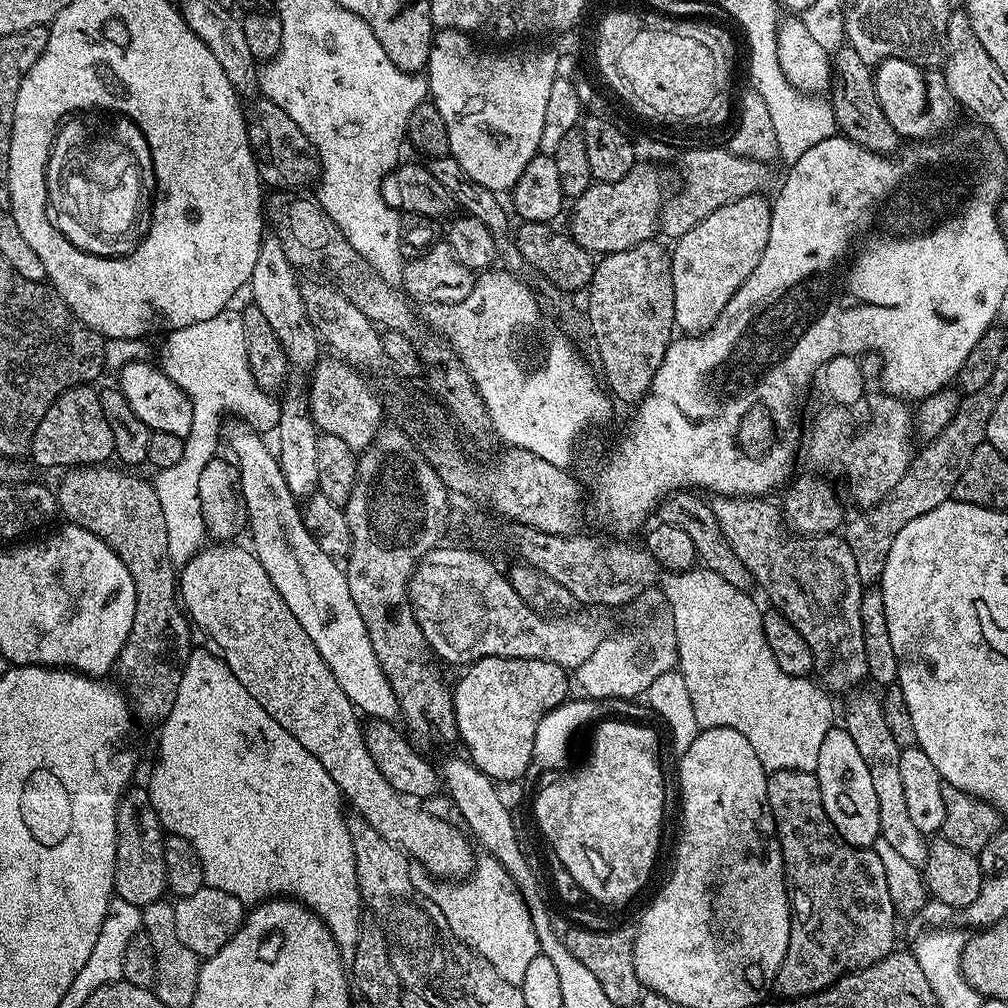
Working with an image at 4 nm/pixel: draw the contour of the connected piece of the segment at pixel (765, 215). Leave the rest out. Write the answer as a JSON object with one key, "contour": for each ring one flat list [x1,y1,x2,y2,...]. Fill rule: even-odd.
{"contour":[[763,195,747,196,746,198,738,198,734,202,730,202,726,206,722,206,718,210,714,210,714,214,710,214,702,222,698,222,698,226,694,226,690,230,686,230,686,234,682,234,676,241,676,249,671,249,672,258,672,277,674,278,674,318,676,319,676,328,684,334,699,334,708,331,720,316,720,311,726,306,726,302,730,302,730,298,734,298,734,294,746,282,746,278,750,278,750,274,754,274,754,266,758,266,758,262,762,262,762,254,766,250,766,242,770,242,770,218,772,217,771,203,762,198]]}

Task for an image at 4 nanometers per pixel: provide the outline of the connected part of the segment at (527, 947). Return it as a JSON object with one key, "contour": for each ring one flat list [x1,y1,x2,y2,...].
{"contour":[[487,858,472,868,470,875,448,896,446,911,450,930,468,945,477,956,483,957,511,984,520,985,530,962,541,955,536,937,532,909,515,879,495,858]]}

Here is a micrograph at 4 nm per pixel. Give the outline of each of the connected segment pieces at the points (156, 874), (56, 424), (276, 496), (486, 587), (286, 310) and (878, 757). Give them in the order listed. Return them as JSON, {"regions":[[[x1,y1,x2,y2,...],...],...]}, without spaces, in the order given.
{"regions":[[[129,787,116,805,116,865,114,892,117,897,143,910,147,904,161,899,168,888,166,858,164,857,165,831,148,797,147,787]],[[81,386,66,390,46,410,32,435,30,460,38,467,72,470,77,466,100,466,113,459,114,433,110,431,110,422,106,422,106,414,102,414,100,392,94,389]],[[246,432,233,442,231,453,240,470,246,528,249,533,252,531,251,551,262,562,262,570,270,574,274,590,282,594,282,602,290,606,290,614,298,618,357,713,375,720,399,717,400,707,386,674,382,674,382,666,378,666,378,654,374,654,370,634,366,634,366,622,362,622,358,606,350,598,347,571,341,565,339,568,334,557,326,554,310,530,306,530,298,497,286,484,277,453,268,449,259,436]],[[437,546,431,552,427,552,424,557,416,561,416,568,412,571,412,576,408,579,408,600,412,604,412,613,418,622,418,626,424,635,424,641,428,644,429,649,437,657,441,656,448,664,460,664,459,666,467,666,475,661,486,658,487,656,509,656,510,658,526,658,527,660,545,660,546,662,554,662,560,664,566,670,575,670,586,662,590,654,597,649,602,637,601,630,595,628,592,624,583,624,580,620,556,620,557,618,545,618,539,616,533,608,526,606,526,602,522,602,522,598,518,598,518,594,514,594,514,586,511,579,507,575,504,576,483,556,483,551,477,550,475,547,468,548,444,548,445,546]],[[271,234,265,235,258,250,258,262,254,262,250,281,250,289,252,288,250,300,258,306,258,310,262,310,266,322,270,322,270,330,274,330,284,351,287,367,289,369,292,367,298,375,304,376,307,372,317,371,322,360,320,357,322,344,316,335,316,327,306,314,306,306,300,293,301,281,296,280,296,276,298,276,297,269,293,268,292,263,286,258,286,250,282,250,280,239]],[[860,692,848,700,844,708,842,727,854,738,862,759,866,762,866,770,870,770,870,783,874,786,874,794,878,798,878,822,880,823,879,839,890,842,906,862,915,868,923,869,928,861,928,845,925,833,914,827,910,813,906,807,906,793,902,787,902,778,898,767,901,748,894,742,894,734,890,734,886,726,886,718,882,718,882,706,879,699,868,692]]]}

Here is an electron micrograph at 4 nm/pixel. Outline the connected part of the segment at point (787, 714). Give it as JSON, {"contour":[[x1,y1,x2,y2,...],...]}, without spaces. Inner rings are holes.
{"contour":[[703,566,688,572,665,571,658,584,671,607,677,634,678,671,684,676,690,692,698,728,738,730,738,734,742,734,742,738,754,746,758,762,762,762,769,773,778,770,815,772,818,750,822,750,822,741,834,726,832,700,815,679,812,681,808,676,791,676,782,670,782,666,778,666,774,650,770,650,770,642,766,642,762,608,751,600,748,592,730,586,722,574,714,574,714,570]]}

